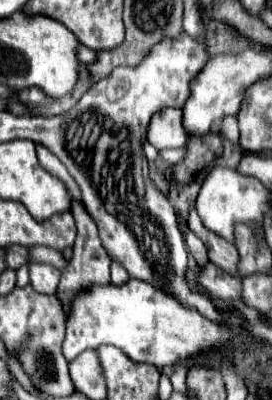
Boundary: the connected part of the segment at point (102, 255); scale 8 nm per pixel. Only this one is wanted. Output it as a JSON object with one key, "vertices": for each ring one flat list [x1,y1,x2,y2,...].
{"vertices":[[77,199,71,201,71,213,75,217,77,223,77,239,75,239,75,249,73,249,73,257,71,257,71,265,61,273,61,283,57,289,57,297,63,303,63,311,67,313,67,305,73,297,73,293,81,287,89,287,91,283,109,283,109,265,111,259,107,255,107,251,103,249,99,235,97,235,97,225,93,223,91,215,85,211,85,205]]}

